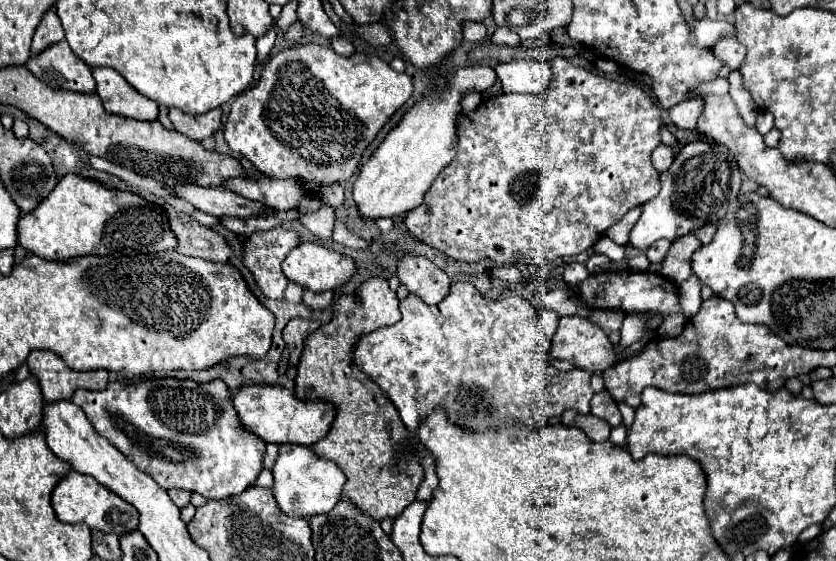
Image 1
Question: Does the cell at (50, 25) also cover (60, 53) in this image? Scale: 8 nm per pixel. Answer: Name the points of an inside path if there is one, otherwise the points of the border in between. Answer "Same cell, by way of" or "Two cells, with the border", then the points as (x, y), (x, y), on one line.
Two cells, with the border (31, 56), (38, 56), (38, 54), (47, 51), (50, 46), (65, 39)

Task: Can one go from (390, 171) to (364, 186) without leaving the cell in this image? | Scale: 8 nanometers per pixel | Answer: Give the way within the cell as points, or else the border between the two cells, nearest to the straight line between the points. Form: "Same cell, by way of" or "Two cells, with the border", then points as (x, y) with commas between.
Same cell, by way of (367, 190)

